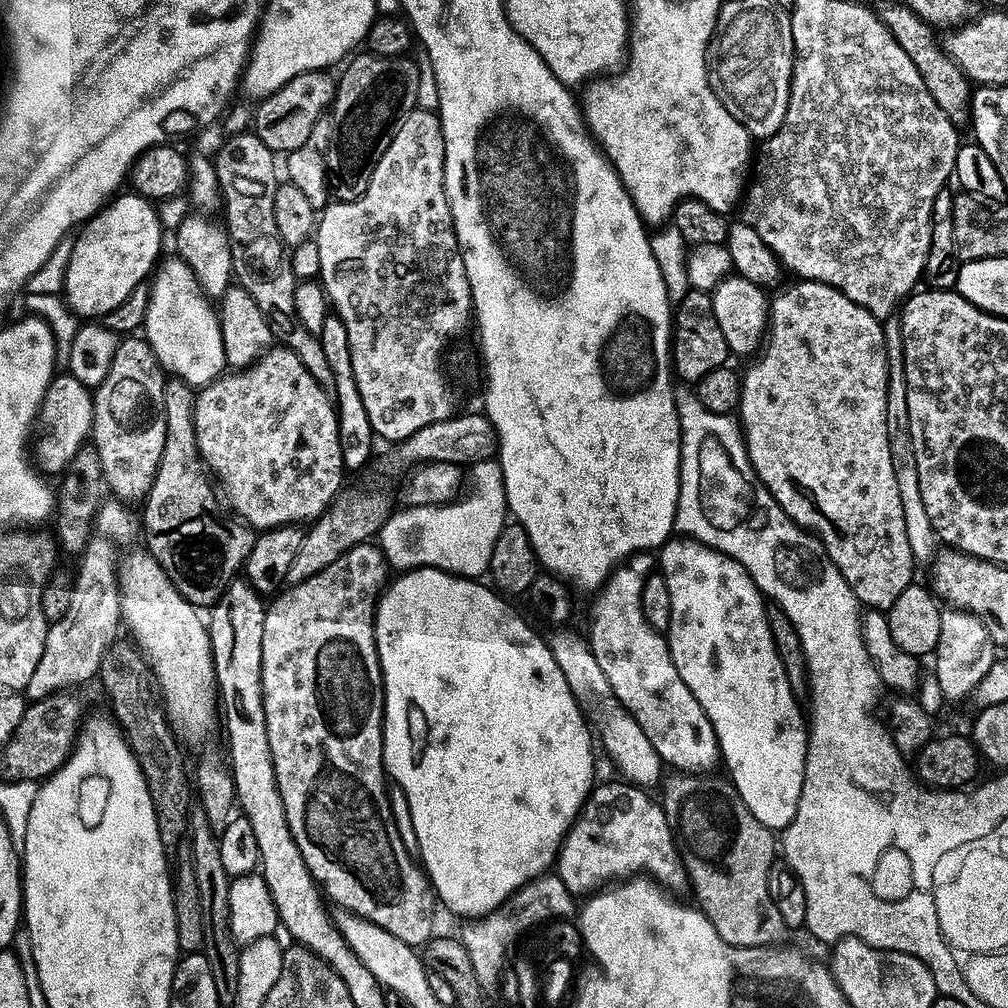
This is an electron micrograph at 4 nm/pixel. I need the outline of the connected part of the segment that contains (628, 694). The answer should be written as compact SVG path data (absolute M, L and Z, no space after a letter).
M641 554L631 556L608 577L592 608L590 647L598 666L606 670L617 700L635 718L646 738L654 742L654 750L665 765L680 774L712 774L722 764L714 726L690 686L682 682L667 639L648 624L643 614L643 588L653 573L653 557Z

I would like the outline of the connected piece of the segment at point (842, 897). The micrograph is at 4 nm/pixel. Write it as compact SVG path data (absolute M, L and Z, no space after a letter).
M680 390L676 394L676 406L680 415L680 497L676 511L676 532L681 537L699 540L708 548L713 548L716 552L725 552L730 558L737 560L748 571L750 578L760 587L765 597L775 607L784 611L786 618L793 623L794 630L801 639L805 662L808 664L812 716L810 712L806 778L802 786L798 814L791 826L784 829L782 833L783 859L788 867L794 870L794 874L806 890L806 910L808 911L806 930L818 941L828 944L827 946L834 946L844 939L857 937L882 953L904 953L918 958L923 964L928 960L928 912L932 912L932 896L928 896L928 876L932 876L932 864L936 864L936 856L940 856L940 852L948 852L948 848L956 848L956 844L964 844L964 840L972 840L972 836L984 836L984 800L988 800L988 796L984 796L983 786L975 790L937 790L920 783L892 740L889 725L883 719L880 721L876 717L882 683L878 670L873 666L870 654L867 653L864 645L861 628L862 605L859 598L854 594L854 590L850 590L846 578L842 578L840 571L832 565L832 561L822 555L821 541L813 538L803 528L799 528L782 510L782 506L778 506L774 497L762 486L758 486L757 481L753 479L752 463L748 460L748 445L739 423L732 416L714 414L706 410L706 406L702 406L699 395L692 393L691 396L690 393L684 391L688 390Z

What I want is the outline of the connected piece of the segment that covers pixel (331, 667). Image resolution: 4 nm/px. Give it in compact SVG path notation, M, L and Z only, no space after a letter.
M369 542L350 550L342 558L338 558L334 566L322 570L314 578L289 587L283 594L277 595L266 611L260 646L260 681L264 691L266 734L270 738L270 754L274 760L278 790L286 806L286 818L290 822L292 836L300 847L300 853L313 880L322 886L323 895L337 904L337 909L351 912L353 916L360 916L374 926L380 926L406 945L422 948L435 935L438 897L421 865L408 855L403 845L389 800L390 780L384 770L384 671L380 668L376 645L376 610L390 580L388 572L390 573L390 565L385 560L383 551L375 543Z

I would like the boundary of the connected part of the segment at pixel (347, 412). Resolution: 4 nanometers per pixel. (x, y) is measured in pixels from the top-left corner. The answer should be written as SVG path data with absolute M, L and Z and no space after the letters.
M329 314L326 326L320 331L320 341L326 350L326 358L334 369L334 382L338 382L338 394L334 397L336 415L340 418L340 441L344 466L349 473L360 472L372 460L372 443L378 437L374 426L370 426L370 414L366 414L366 405L362 403L362 393L358 390L358 378L354 378L354 358L350 358L350 334L346 334L346 326L339 316Z

